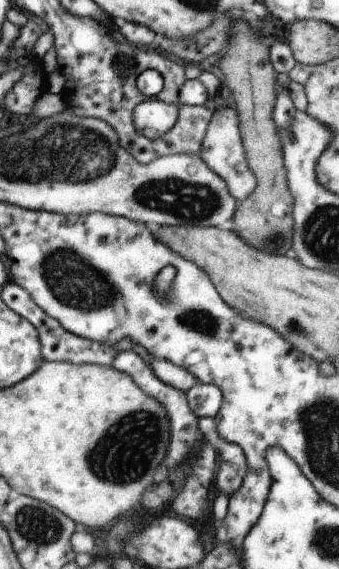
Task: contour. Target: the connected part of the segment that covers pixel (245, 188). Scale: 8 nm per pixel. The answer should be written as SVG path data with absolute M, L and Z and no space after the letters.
M233 106L218 107L217 110L214 110L210 124L207 125L206 136L203 137L202 148L199 149L198 156L227 183L227 190L231 193L232 198L235 198L236 202L240 202L255 189L257 176L247 165L243 141L240 142L239 123L236 124L237 116L238 112Z

